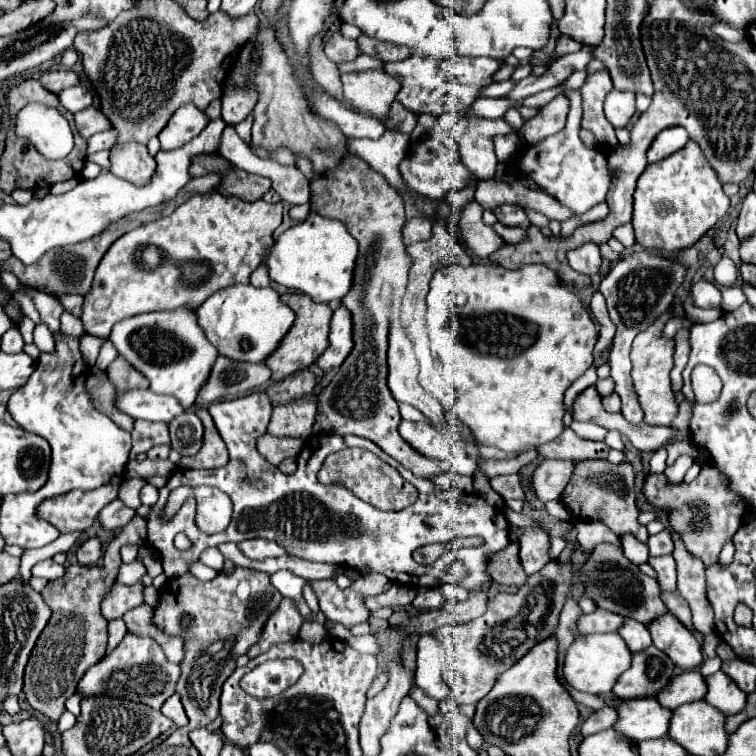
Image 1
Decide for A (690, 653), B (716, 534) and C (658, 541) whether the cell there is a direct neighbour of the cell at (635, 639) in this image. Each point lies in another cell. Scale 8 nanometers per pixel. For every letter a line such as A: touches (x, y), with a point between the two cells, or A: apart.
A: touches (650, 634)
B: apart
C: apart

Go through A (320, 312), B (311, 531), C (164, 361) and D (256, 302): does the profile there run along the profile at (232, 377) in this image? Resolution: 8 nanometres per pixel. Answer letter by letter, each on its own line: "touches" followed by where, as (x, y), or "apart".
A: touches (270, 371)
B: touches (234, 397)
C: touches (206, 381)
D: touches (240, 361)

